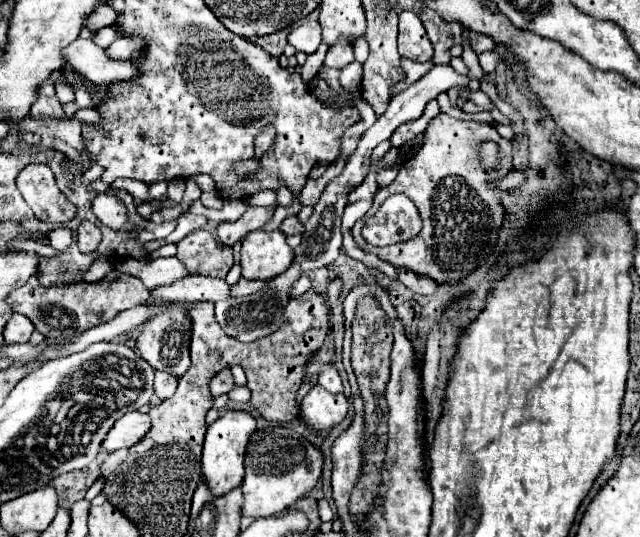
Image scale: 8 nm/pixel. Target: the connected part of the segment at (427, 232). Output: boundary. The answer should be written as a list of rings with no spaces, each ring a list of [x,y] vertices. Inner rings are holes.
[[[437,114],[423,134],[423,146],[403,162],[403,168],[399,168],[397,178],[387,188],[375,194],[371,208],[373,214],[387,196],[403,192],[421,212],[421,220],[425,226],[421,228],[419,236],[387,248],[371,246],[361,236],[353,240],[359,244],[361,250],[377,254],[381,260],[393,264],[399,270],[409,270],[439,284],[457,284],[473,270],[477,270],[497,246],[505,208],[501,204],[503,190],[493,188],[491,180],[505,178],[511,170],[513,146],[509,140],[501,138],[495,128],[487,124],[457,120],[447,114]],[[485,138],[499,140],[499,150],[503,158],[497,170],[483,168],[475,156],[475,146]]]

